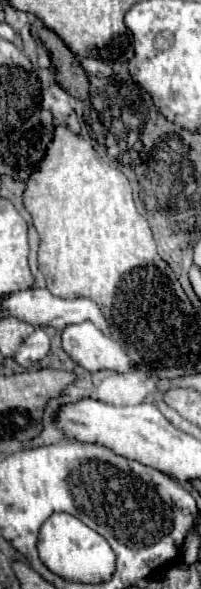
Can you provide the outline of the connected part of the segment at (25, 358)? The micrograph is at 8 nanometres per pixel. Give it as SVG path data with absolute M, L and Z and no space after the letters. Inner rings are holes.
M34 328L34 332L20 346L16 360L22 368L32 368L48 354L48 350L50 350L48 334L44 332L44 328Z

